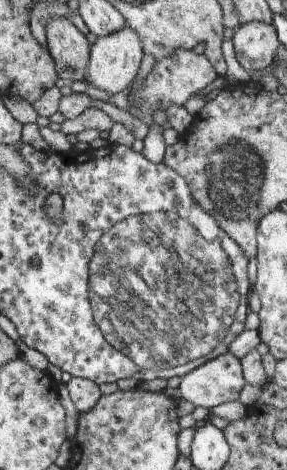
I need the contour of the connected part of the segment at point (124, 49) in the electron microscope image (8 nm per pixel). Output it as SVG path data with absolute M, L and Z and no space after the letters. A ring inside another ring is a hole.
M128 26L117 33L99 37L91 47L91 61L88 63L88 75L85 82L89 84L89 87L93 86L111 95L121 93L129 89L137 80L143 56L143 44L140 42L139 35Z

